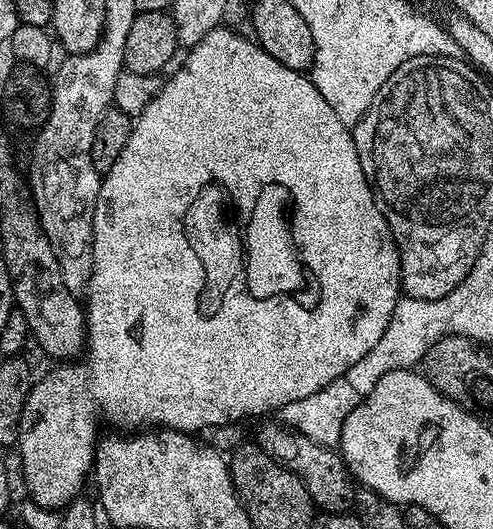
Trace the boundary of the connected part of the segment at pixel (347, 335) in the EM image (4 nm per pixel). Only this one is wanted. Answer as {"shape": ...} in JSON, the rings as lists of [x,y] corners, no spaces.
{"shape":[[[220,27],[209,31],[201,43],[190,46],[187,58],[183,61],[183,66],[176,71],[170,78],[164,80],[163,87],[160,89],[141,111],[139,116],[134,118],[129,135],[129,143],[125,143],[125,151],[117,155],[117,163],[109,167],[109,171],[102,174],[99,183],[99,198],[95,201],[95,214],[93,215],[93,271],[87,284],[85,294],[85,320],[87,323],[87,344],[85,346],[85,358],[87,365],[75,365],[79,363],[59,363],[54,367],[52,373],[47,373],[43,378],[36,380],[32,384],[29,395],[25,399],[25,407],[21,411],[19,420],[19,439],[17,450],[19,449],[19,461],[23,464],[23,477],[27,480],[27,489],[30,500],[35,501],[43,508],[52,510],[62,510],[71,504],[76,497],[84,492],[83,484],[89,481],[93,473],[95,463],[95,451],[97,442],[100,440],[99,420],[104,417],[107,421],[112,421],[115,425],[128,425],[128,430],[139,431],[144,427],[162,427],[165,429],[176,429],[179,433],[188,435],[199,435],[202,429],[214,431],[222,426],[232,423],[243,423],[246,417],[259,417],[262,413],[274,414],[276,411],[284,409],[289,403],[297,403],[297,399],[306,399],[309,395],[317,395],[329,383],[346,378],[349,367],[353,363],[359,362],[369,351],[373,351],[381,335],[385,335],[385,327],[389,327],[389,319],[393,315],[395,305],[401,296],[401,263],[399,262],[399,248],[391,237],[391,232],[387,226],[385,215],[379,210],[379,205],[375,202],[375,192],[371,189],[371,183],[361,167],[361,159],[357,155],[357,147],[352,130],[341,119],[337,119],[337,111],[325,103],[325,95],[317,91],[314,81],[306,72],[298,73],[273,59],[264,49],[260,49],[258,44],[250,36],[242,37],[239,33],[234,33],[228,27]]]}

